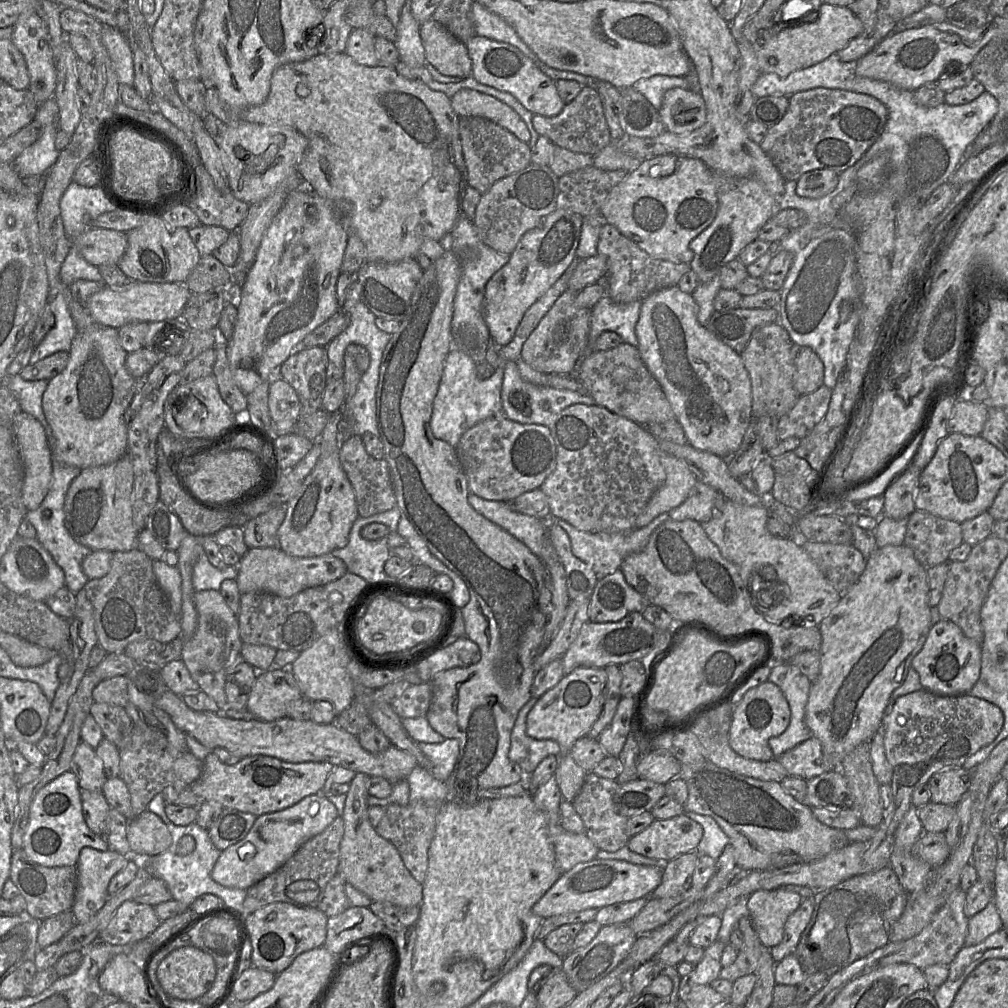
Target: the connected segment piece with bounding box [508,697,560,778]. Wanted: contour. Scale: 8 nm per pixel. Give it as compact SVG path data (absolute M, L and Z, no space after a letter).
M537 699L530 700L520 709L511 732L508 757L517 763L526 775L537 768L538 764L549 755L560 755L560 746L555 740L534 739L526 733L526 719Z

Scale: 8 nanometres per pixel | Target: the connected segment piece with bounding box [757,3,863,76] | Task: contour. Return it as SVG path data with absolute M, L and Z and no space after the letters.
M823 3L812 21L779 23L772 31L761 33L762 51L757 50L761 72L785 76L811 67L843 49L862 31L863 23L849 7Z

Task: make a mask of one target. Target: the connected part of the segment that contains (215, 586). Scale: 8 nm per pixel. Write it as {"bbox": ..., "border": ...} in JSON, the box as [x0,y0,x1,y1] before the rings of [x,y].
{"bbox":[192,554,238,591],"border":[[[202,554],[193,568],[192,585],[195,591],[220,590],[225,579],[236,580],[238,566],[227,566],[223,569],[214,567],[206,555]]]}

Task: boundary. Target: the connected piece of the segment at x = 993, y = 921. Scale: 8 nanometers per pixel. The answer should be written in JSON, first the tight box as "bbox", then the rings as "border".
{"bbox":[964,901,1003,946],"border":[[[993,901],[969,918],[964,946],[979,944],[992,933],[1001,930],[1003,923]]]}

